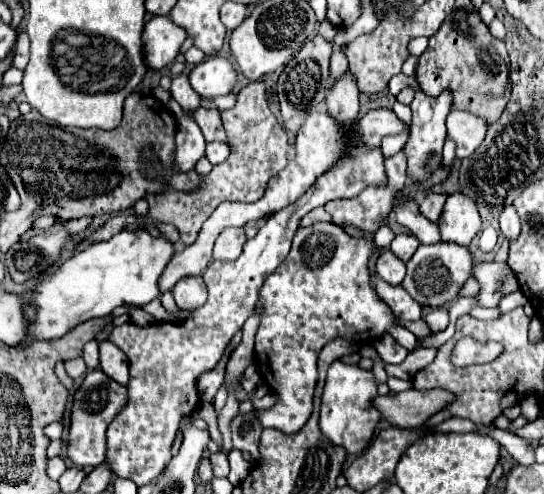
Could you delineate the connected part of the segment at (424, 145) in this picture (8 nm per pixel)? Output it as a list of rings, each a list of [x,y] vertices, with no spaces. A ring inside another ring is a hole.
[[[419,90],[415,94],[415,100],[411,102],[411,110],[413,110],[413,122],[411,122],[411,130],[409,130],[409,140],[403,146],[403,152],[407,156],[409,182],[411,180],[427,180],[427,176],[431,176],[431,172],[435,172],[435,168],[439,168],[439,164],[441,164],[443,142],[447,136],[445,118],[447,118],[447,112],[451,110],[451,94],[443,92],[441,96],[431,98]]]

